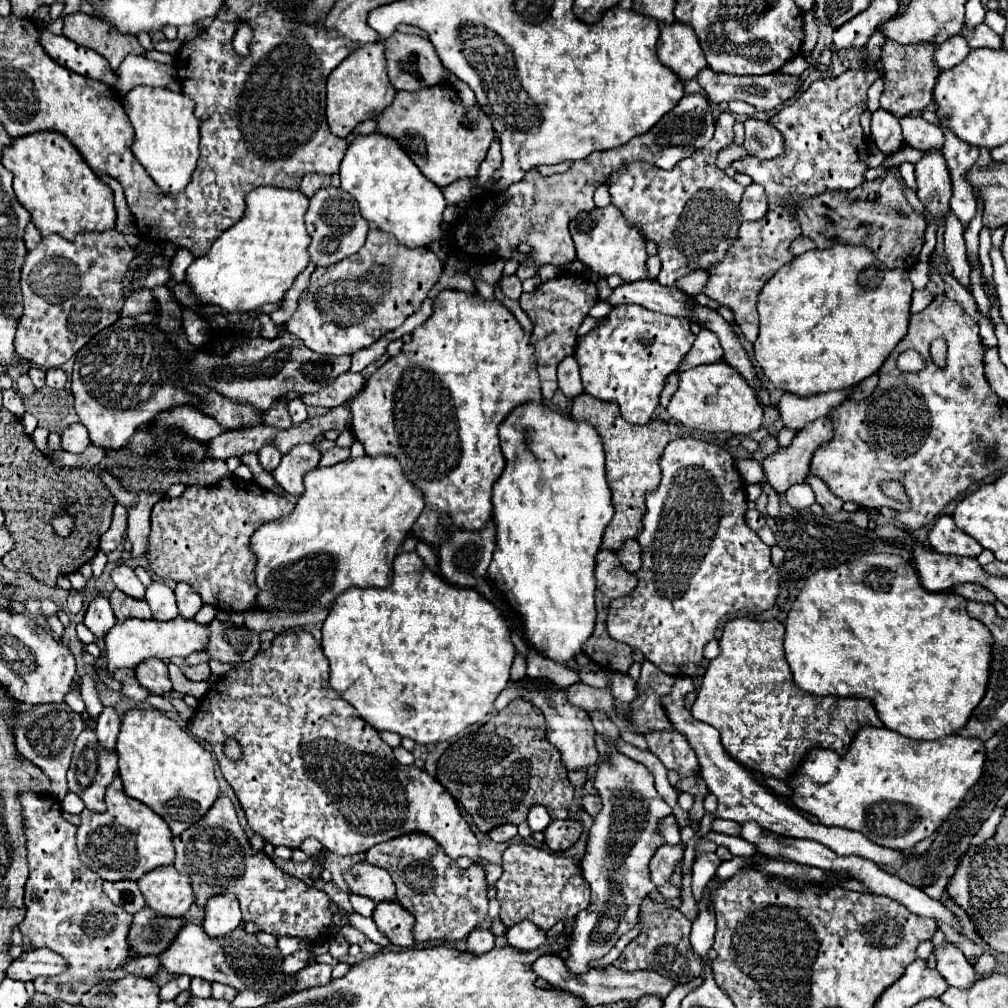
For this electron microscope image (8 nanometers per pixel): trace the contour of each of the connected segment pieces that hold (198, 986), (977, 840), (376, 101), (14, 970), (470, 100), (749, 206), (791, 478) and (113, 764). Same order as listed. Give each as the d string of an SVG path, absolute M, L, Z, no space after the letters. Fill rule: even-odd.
M193 978L191 980L191 994L199 998L209 998L211 996L211 982L203 978Z
M995 807L989 818L982 824L979 832L974 836L974 839L971 841L971 846L969 847L969 850L971 848L975 848L975 846L979 846L979 844L983 844L985 840L991 838L993 834L995 834L995 830L1001 822L1005 814L1005 807Z
M371 42L357 48L327 78L329 130L339 138L347 138L359 122L375 118L379 112L383 112L393 102L395 92L397 90L391 88L391 82L387 80L387 60L383 52L383 42Z
M43 948L43 950L31 950L31 952L23 952L19 958L15 958L9 968L7 968L7 976L13 980L21 980L21 982L29 982L35 980L37 976L57 976L61 972L65 972L67 964L65 960Z
M455 82L455 90L459 92L459 98L461 98L461 102L463 102L465 108L473 108L477 104L473 90L465 82Z
M757 184L747 186L739 208L741 208L743 220L759 220L759 218L763 218L765 212L767 212L767 198L765 198L763 188L757 186Z
M829 416L807 424L807 428L797 432L789 448L779 450L777 454L769 456L763 462L767 482L777 492L785 492L789 486L805 482L815 448L827 444L831 436L833 436L833 420Z
M85 728L77 742L75 742L75 752L73 752L73 760L71 766L67 770L67 780L69 780L69 790L79 794L81 800L87 804L87 808L95 810L95 812L103 812L105 804L103 804L103 796L105 796L105 788L111 784L113 776L117 774L117 762L119 756L117 752L107 752L107 748L103 748L103 744L99 744L99 740L95 740L95 730L93 728Z

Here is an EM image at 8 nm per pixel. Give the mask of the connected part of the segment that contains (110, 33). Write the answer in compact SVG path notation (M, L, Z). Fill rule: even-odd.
M77 12L65 18L63 34L79 46L87 46L97 54L105 56L113 70L119 68L125 56L129 54L145 54L145 48L131 34L115 32L115 28L103 20L97 20L89 14Z

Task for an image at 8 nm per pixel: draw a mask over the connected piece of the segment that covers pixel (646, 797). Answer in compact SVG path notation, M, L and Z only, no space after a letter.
M599 736L597 748L601 764L595 774L595 788L601 796L603 810L595 816L589 830L589 844L581 860L581 868L591 882L591 904L579 912L571 930L569 958L565 960L571 976L589 972L589 962L601 960L615 942L637 924L641 900L655 890L647 864L655 850L665 844L665 840L655 832L657 820L671 814L671 808L661 800L653 786L651 772L643 764L619 752L611 752Z

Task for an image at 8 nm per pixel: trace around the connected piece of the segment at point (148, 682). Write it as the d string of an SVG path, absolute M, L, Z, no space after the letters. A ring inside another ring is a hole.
M145 660L135 668L135 676L143 688L147 688L151 694L163 696L173 690L171 678L167 674L167 666L161 660Z

